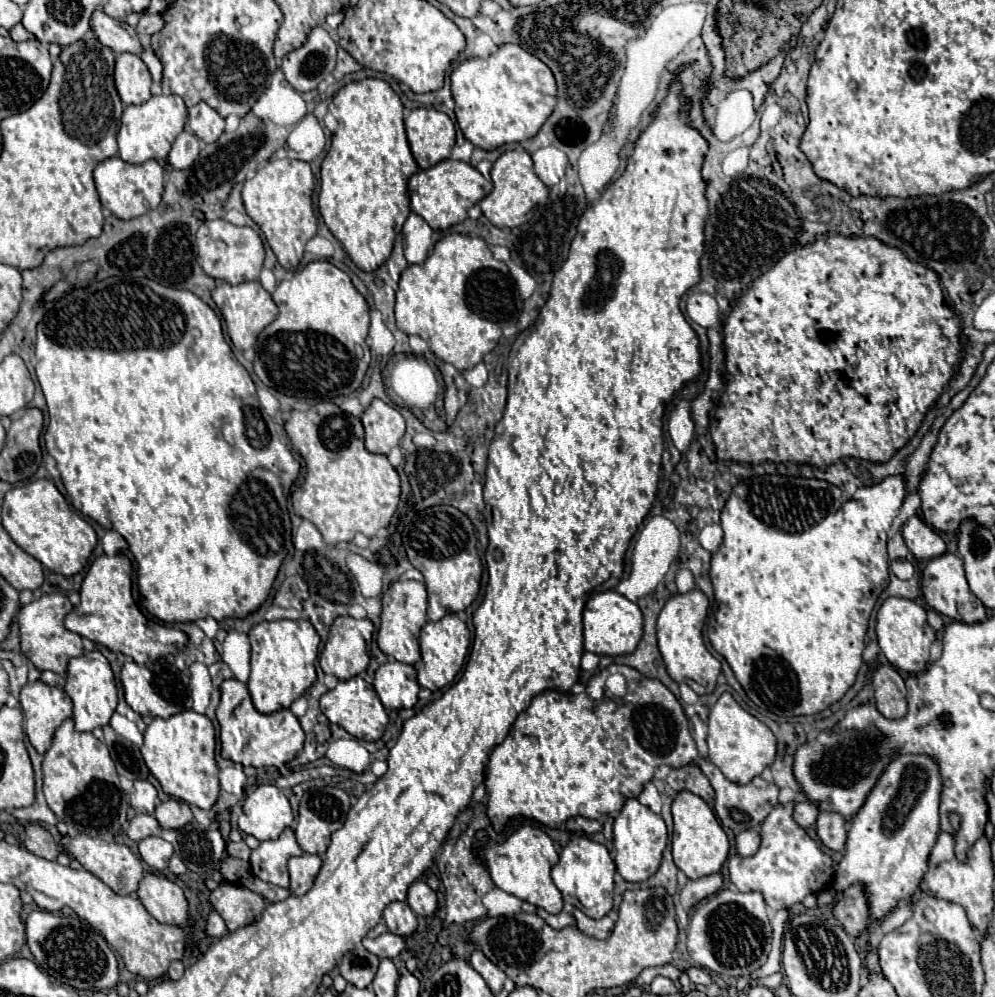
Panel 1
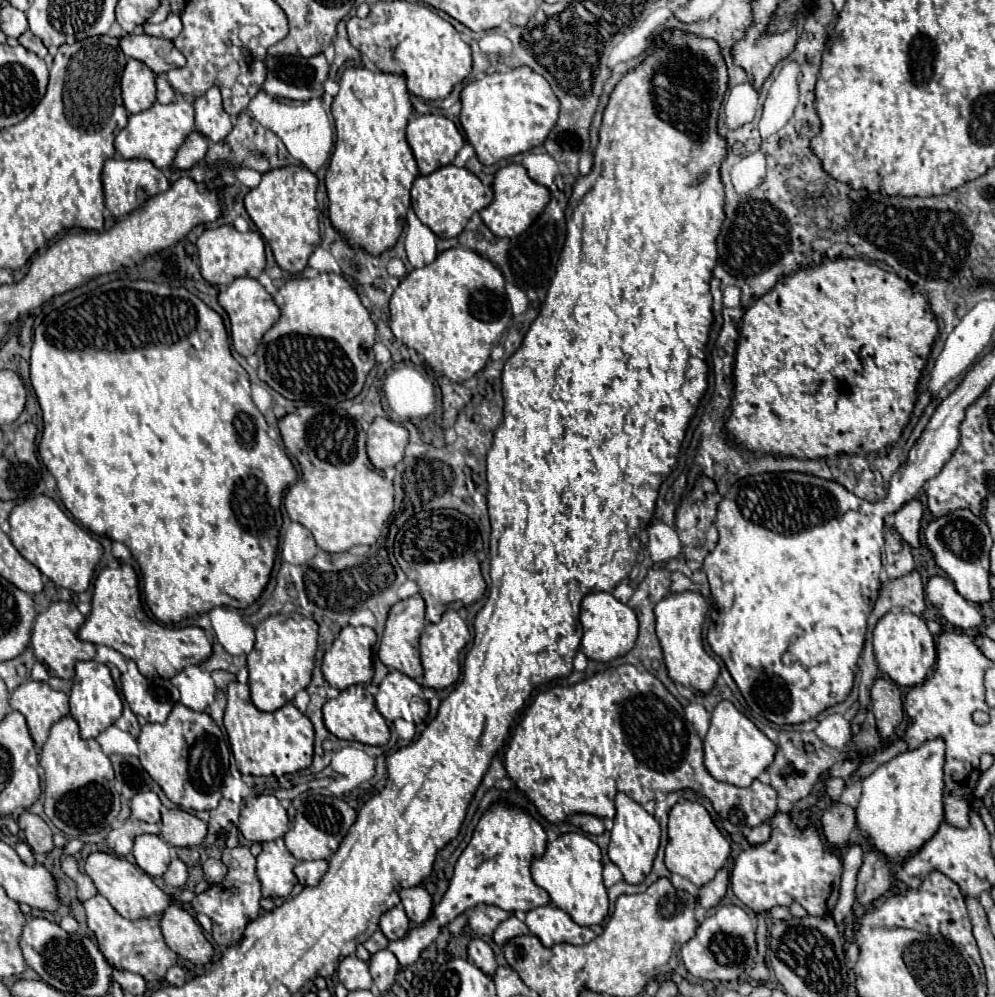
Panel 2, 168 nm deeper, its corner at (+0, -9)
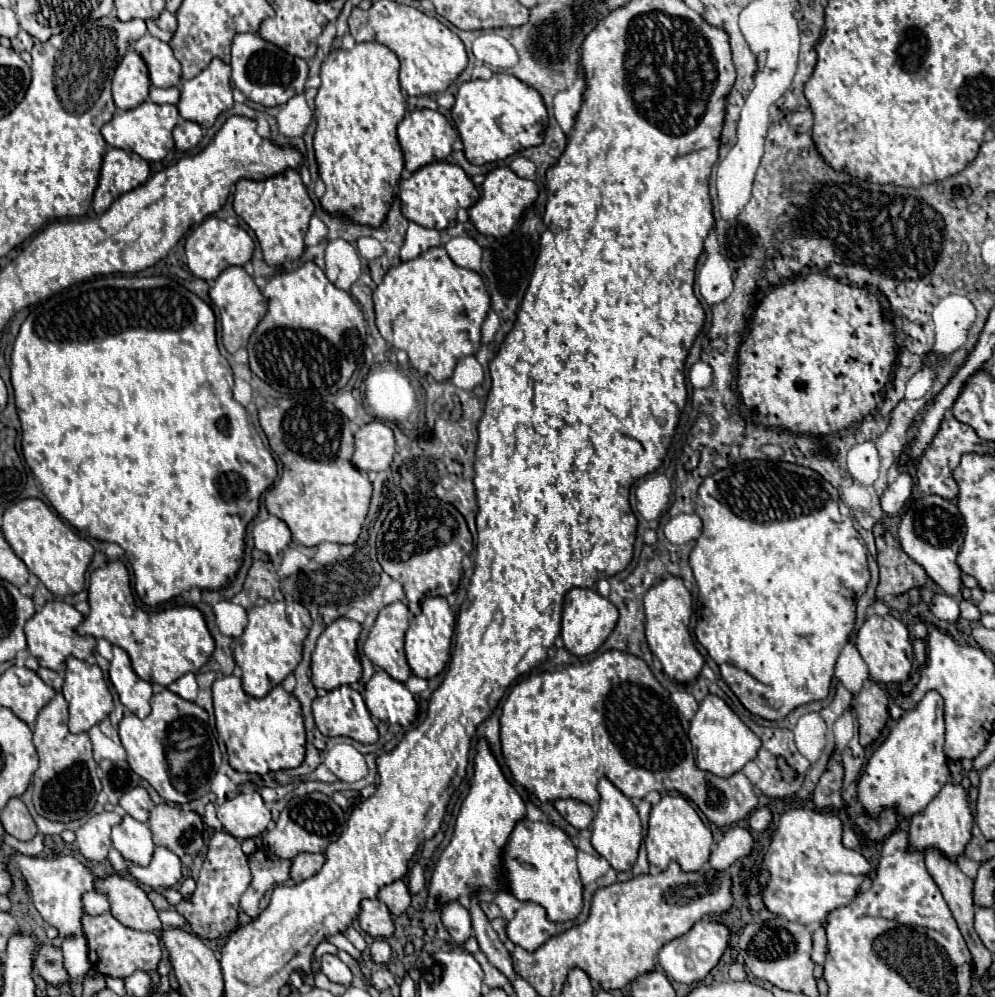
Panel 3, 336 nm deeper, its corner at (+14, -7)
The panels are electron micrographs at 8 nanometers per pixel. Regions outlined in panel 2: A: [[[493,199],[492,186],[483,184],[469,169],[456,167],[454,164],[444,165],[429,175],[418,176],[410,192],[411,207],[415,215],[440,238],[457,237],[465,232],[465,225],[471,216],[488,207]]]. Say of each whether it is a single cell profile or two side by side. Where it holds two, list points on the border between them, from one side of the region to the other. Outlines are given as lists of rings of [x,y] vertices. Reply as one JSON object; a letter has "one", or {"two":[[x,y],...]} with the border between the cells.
{"A":"one"}

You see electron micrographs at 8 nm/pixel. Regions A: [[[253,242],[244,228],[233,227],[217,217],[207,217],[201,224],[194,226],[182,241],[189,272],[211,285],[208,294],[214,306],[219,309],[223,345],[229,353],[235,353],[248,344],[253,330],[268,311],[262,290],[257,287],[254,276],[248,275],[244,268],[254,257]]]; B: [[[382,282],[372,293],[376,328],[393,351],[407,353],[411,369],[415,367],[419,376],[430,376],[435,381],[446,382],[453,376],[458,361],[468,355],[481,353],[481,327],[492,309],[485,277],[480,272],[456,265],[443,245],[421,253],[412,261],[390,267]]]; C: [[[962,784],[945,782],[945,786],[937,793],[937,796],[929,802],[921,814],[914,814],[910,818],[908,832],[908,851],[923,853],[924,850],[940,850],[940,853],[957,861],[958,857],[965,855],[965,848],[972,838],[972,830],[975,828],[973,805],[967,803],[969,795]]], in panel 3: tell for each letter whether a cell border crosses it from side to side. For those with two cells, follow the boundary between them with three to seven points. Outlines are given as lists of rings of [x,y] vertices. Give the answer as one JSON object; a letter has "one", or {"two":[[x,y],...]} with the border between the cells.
{"A":{"two":[[243,267],[229,266],[211,285]]},"B":"one","C":"one"}

